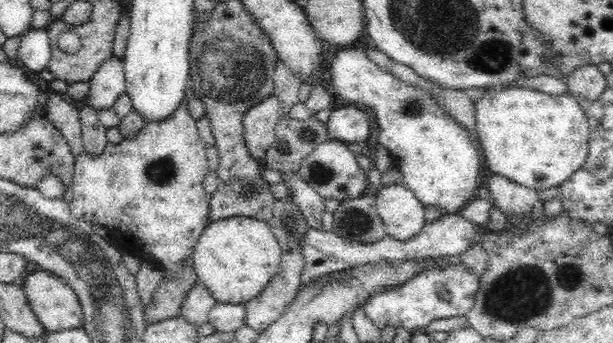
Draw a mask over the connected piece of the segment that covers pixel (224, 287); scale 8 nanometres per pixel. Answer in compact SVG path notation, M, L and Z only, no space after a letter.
M238 216L211 221L194 247L192 268L216 301L246 303L276 275L281 257L281 247L266 222Z

